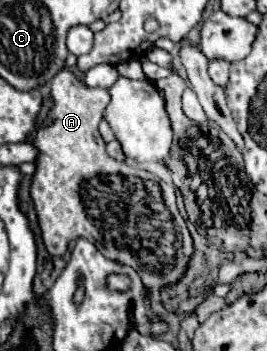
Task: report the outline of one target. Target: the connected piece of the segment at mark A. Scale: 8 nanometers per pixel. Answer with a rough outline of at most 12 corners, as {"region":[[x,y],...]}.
{"region":[[64,68],[30,188],[50,256],[86,238],[150,292],[194,254],[176,198],[106,154],[108,90]]}

